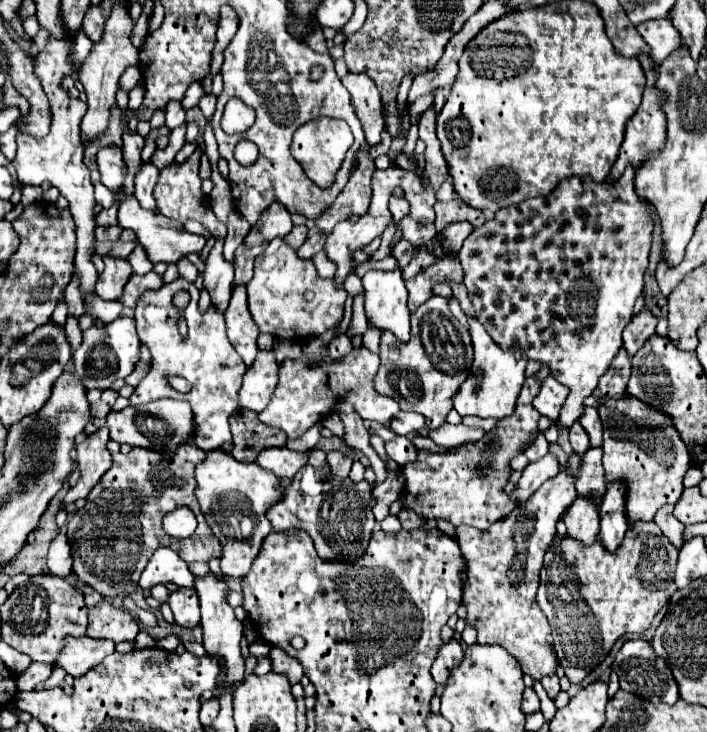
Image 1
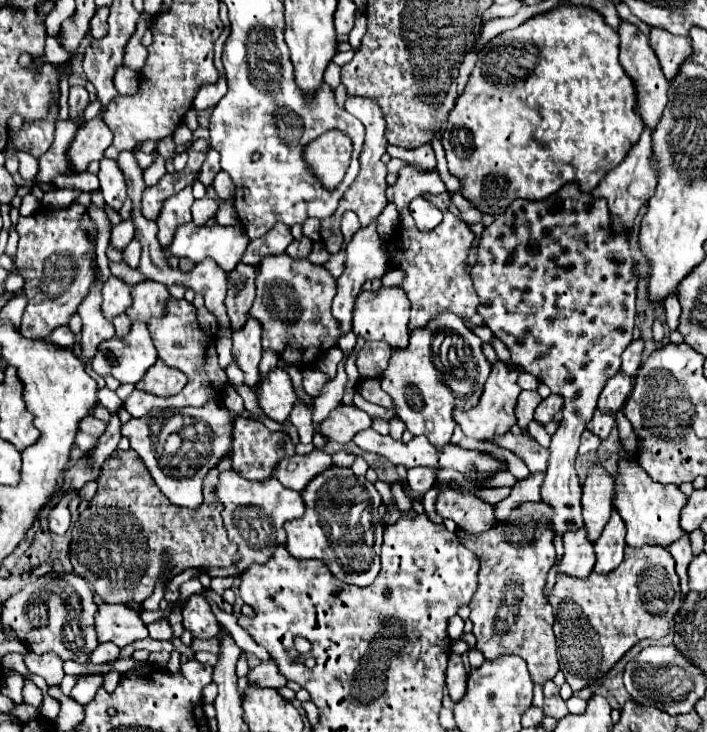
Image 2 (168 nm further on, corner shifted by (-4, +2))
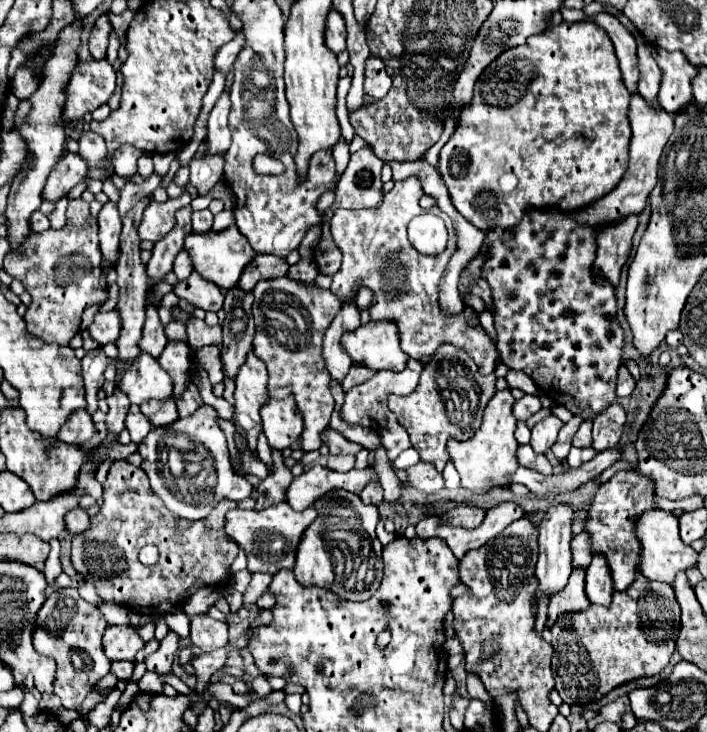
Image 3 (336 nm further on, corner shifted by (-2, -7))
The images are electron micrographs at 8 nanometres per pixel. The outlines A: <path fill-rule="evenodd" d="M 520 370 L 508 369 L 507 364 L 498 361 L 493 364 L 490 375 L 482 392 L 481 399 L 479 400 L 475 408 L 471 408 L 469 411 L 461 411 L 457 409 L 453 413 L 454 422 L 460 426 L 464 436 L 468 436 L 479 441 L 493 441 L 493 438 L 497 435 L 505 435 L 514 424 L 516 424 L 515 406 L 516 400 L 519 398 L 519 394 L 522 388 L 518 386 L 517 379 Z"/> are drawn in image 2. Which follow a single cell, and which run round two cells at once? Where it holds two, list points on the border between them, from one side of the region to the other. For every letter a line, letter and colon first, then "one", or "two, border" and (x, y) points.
A: one

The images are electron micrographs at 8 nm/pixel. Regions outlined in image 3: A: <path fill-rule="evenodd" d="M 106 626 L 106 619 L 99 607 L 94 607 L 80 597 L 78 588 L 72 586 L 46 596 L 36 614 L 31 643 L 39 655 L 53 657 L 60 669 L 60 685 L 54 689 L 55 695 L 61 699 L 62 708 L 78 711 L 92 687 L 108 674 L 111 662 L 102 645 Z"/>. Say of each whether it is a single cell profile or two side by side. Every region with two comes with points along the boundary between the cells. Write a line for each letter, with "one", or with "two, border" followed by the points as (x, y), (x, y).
A: one

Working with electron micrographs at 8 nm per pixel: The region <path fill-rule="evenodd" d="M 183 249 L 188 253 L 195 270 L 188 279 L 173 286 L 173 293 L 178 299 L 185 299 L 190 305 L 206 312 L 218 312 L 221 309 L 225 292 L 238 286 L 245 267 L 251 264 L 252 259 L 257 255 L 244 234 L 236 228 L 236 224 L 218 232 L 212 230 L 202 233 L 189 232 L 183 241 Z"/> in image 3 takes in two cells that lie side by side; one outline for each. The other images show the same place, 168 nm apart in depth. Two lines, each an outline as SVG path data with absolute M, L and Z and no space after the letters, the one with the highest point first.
M236 224L218 232L212 230L202 233L189 232L183 241L183 249L188 253L195 271L205 280L216 283L225 292L238 286L245 267L251 264L257 255L244 234L236 228Z
M192 271L190 277L173 286L173 293L178 299L185 299L203 311L218 312L223 306L226 293L216 283L207 281L197 271Z

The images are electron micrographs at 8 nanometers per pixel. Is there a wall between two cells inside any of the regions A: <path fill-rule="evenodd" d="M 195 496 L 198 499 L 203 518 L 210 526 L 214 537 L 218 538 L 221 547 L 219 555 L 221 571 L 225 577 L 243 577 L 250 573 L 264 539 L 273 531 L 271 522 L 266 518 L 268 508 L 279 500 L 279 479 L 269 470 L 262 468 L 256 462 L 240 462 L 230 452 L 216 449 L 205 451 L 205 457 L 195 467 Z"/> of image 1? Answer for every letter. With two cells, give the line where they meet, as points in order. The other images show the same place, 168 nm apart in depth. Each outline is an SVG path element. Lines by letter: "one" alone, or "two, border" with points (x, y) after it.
A: one

